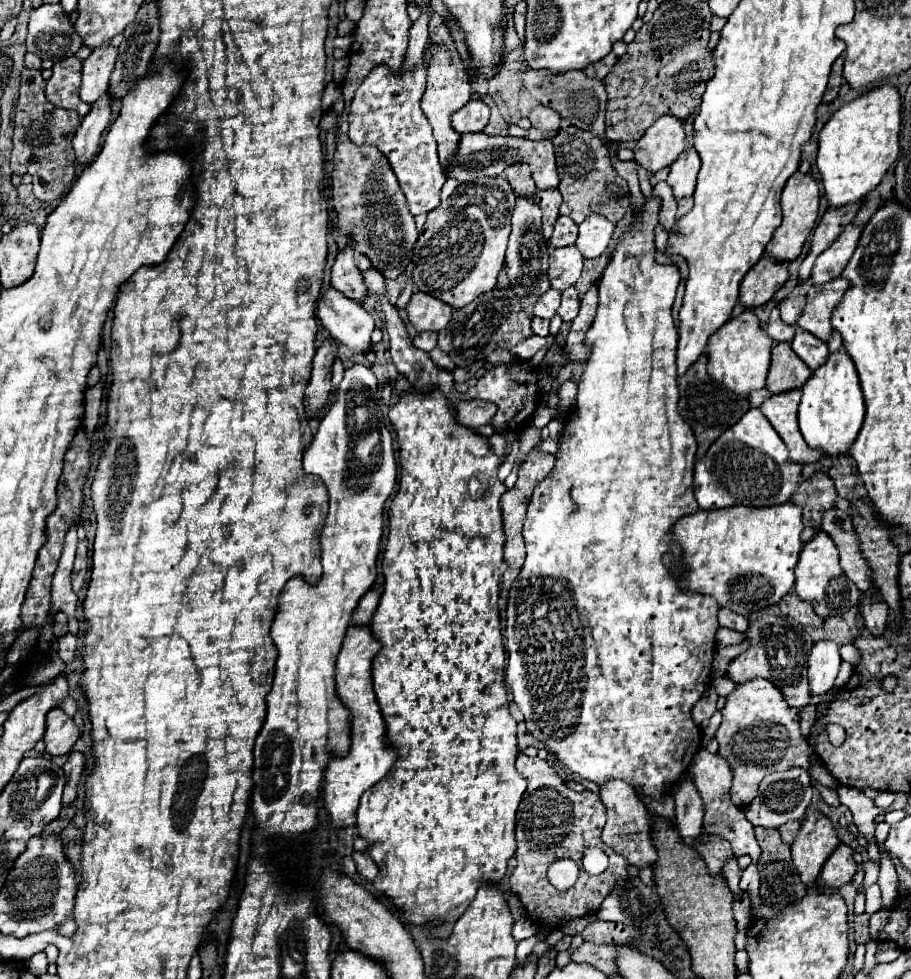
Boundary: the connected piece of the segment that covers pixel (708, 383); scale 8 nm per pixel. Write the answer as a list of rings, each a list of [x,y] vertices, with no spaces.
[[[700,356],[698,364],[690,368],[690,372],[682,378],[678,378],[678,388],[680,388],[680,402],[678,408],[684,416],[684,420],[692,426],[696,440],[698,440],[698,452],[696,458],[702,458],[704,452],[710,448],[710,444],[732,424],[736,424],[748,410],[750,410],[750,400],[748,396],[734,394],[728,388],[724,388],[720,382],[708,376],[706,372],[706,356]]]

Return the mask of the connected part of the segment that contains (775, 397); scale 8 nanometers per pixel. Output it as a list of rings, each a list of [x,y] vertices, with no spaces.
[[[800,388],[772,394],[766,402],[762,402],[760,410],[788,446],[790,460],[800,464],[812,464],[820,460],[822,452],[808,448],[806,440],[802,438],[802,432],[798,428],[798,404],[800,404]]]

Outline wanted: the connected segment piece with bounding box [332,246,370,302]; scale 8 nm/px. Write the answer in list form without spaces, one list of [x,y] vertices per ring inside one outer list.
[[[350,246],[338,252],[336,256],[336,262],[332,268],[332,286],[356,302],[362,302],[370,294],[364,282],[364,276],[354,262],[354,252]]]

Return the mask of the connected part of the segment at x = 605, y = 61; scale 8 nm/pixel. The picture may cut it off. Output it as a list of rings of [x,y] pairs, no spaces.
[[[610,52],[610,56],[606,56],[606,58],[602,58],[598,64],[592,64],[590,68],[586,68],[584,70],[584,74],[586,76],[590,76],[590,78],[596,78],[596,80],[604,80],[608,74],[610,74],[610,70],[614,68],[614,64],[616,64],[616,54],[612,54]]]

